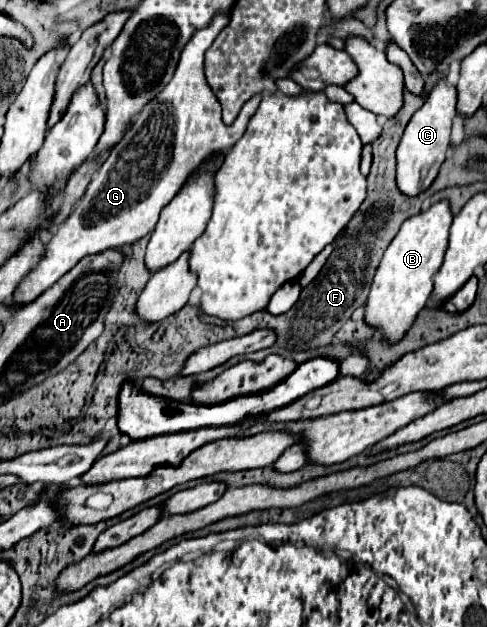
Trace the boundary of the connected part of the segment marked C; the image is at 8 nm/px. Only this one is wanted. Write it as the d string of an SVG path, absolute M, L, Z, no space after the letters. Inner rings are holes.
M439 78L433 90L427 94L423 106L409 120L401 144L397 148L397 184L399 190L407 196L417 196L427 190L435 180L439 166L445 160L445 152L449 148L451 138L451 120L457 114L457 90L449 86L445 78Z

